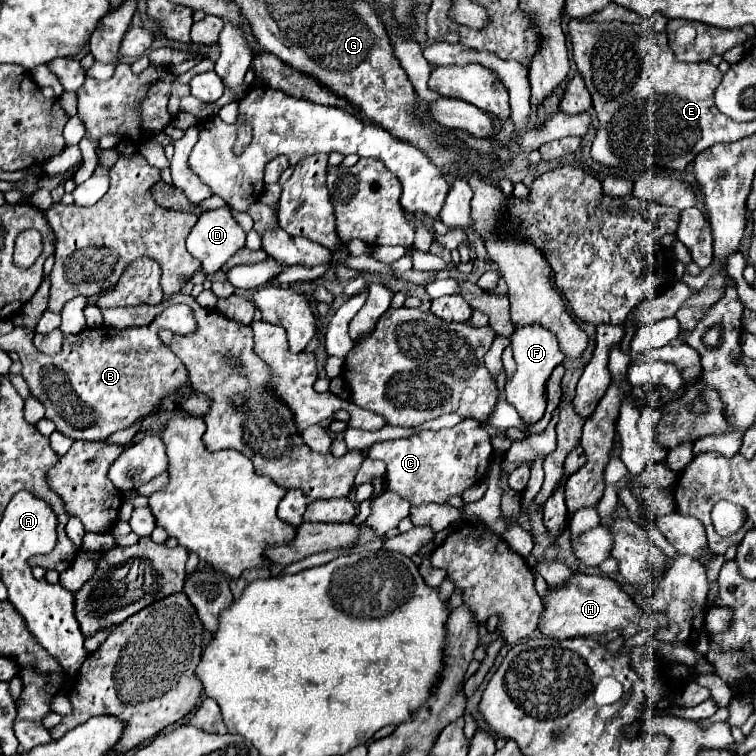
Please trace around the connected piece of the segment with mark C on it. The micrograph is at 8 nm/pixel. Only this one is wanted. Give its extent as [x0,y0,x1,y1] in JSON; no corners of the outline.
[368,418,492,506]

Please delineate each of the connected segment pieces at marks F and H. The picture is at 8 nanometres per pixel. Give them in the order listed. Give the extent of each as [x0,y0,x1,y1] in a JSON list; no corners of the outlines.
[[504,326,564,428],[538,572,662,640]]

